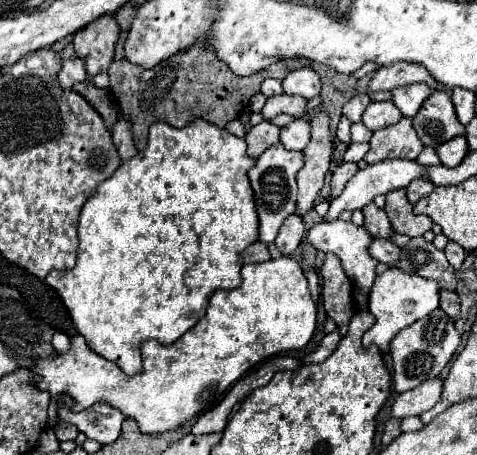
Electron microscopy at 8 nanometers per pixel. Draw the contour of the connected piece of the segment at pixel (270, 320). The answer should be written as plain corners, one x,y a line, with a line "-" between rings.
279,257
269,259
265,263
243,265
241,279
241,285
233,291
215,291
209,301
207,315
175,343
163,345
159,341
143,341
143,371
137,375
125,375
117,365
93,353
81,335
73,335
69,351
55,353
47,359
33,359
31,381
39,389
49,391
53,399
69,395
73,411
83,411
87,407
93,407
95,403
107,403
125,413
125,417
135,419
143,433
157,435
169,429
177,429
181,423
193,419
201,411
213,409
225,397
227,389
247,371
251,371
257,363
283,351
305,349
305,345
313,337
317,323
317,307
311,299
307,277
303,275
303,269
299,267
299,263
295,263
295,259

